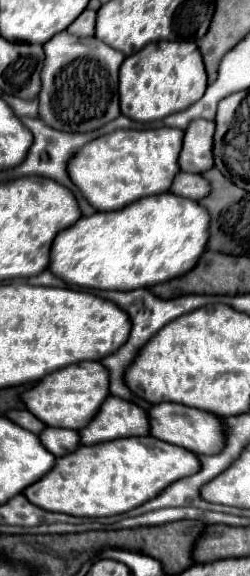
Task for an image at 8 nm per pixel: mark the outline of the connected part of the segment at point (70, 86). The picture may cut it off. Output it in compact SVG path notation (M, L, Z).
M69 32L53 36L43 44L45 64L41 68L39 116L55 130L91 132L115 120L119 112L117 74L123 54L109 48L95 36L79 38Z

